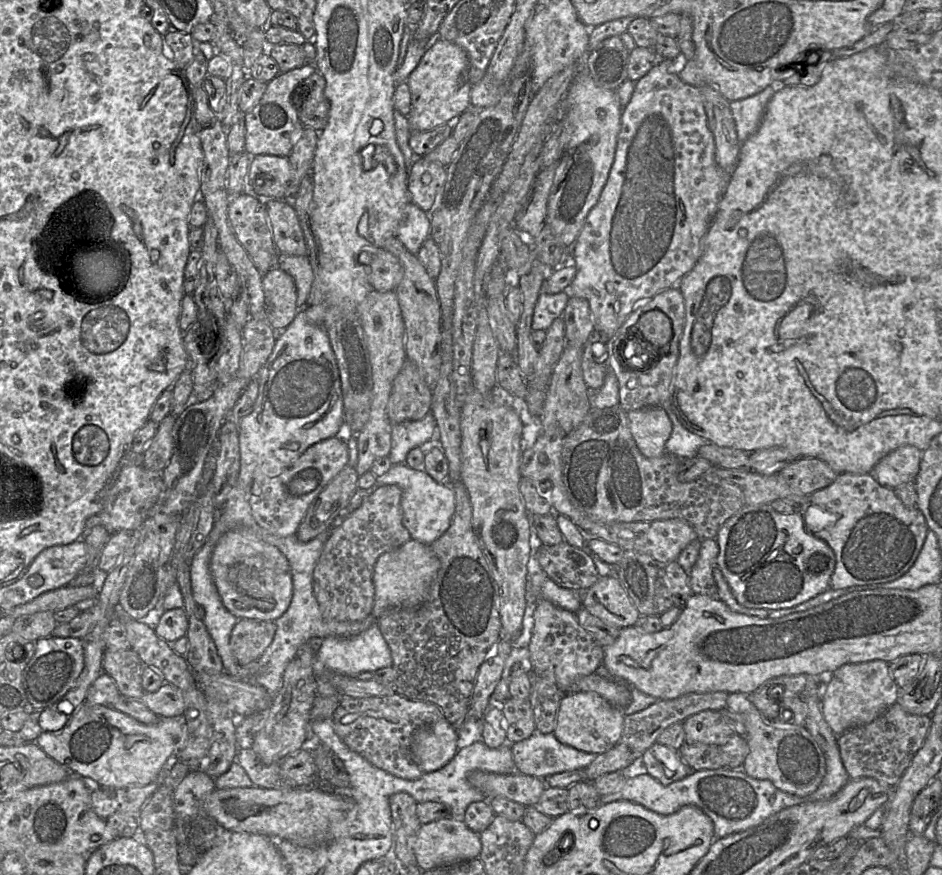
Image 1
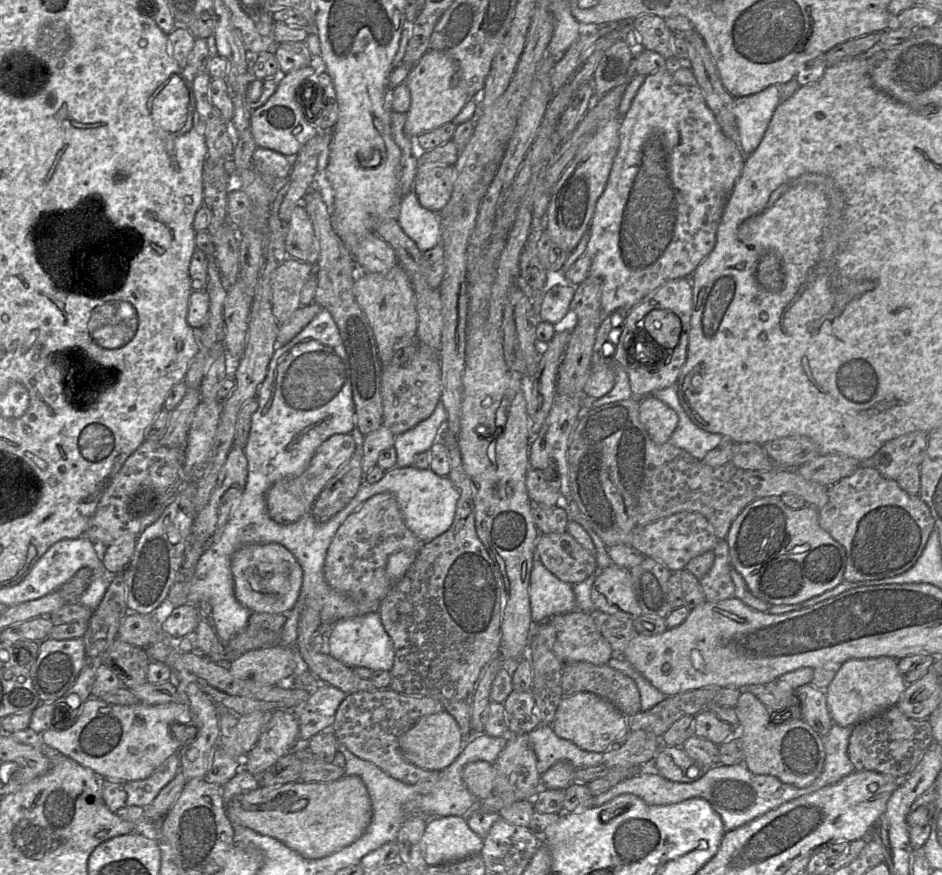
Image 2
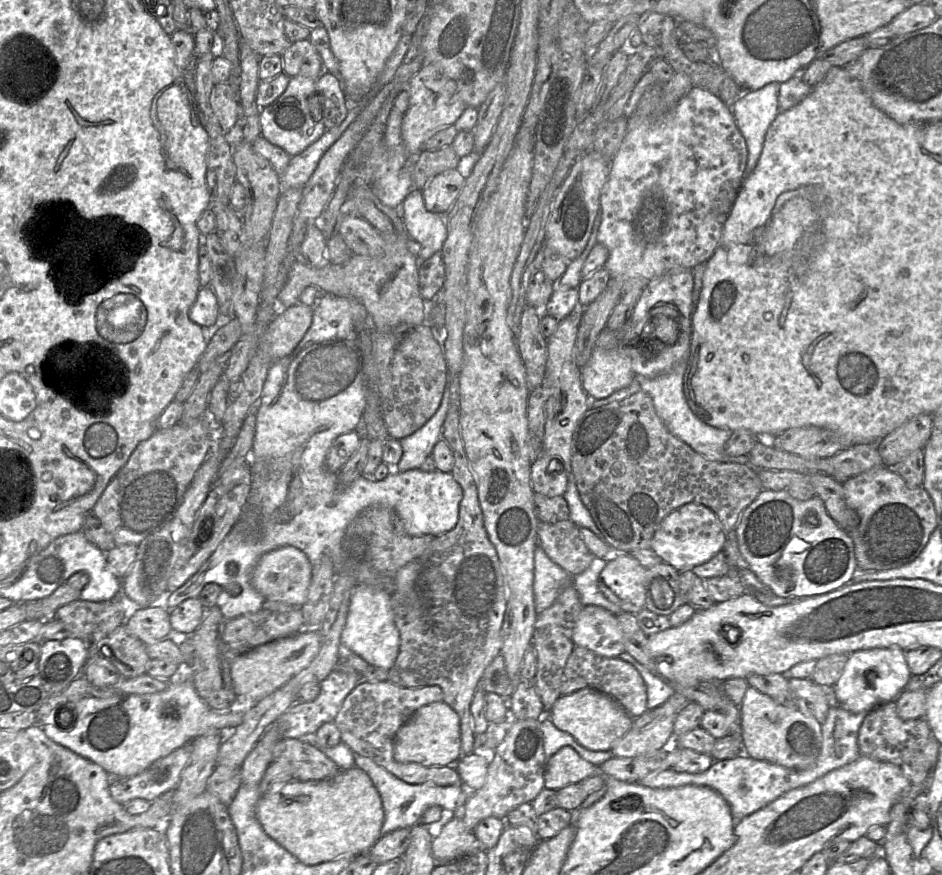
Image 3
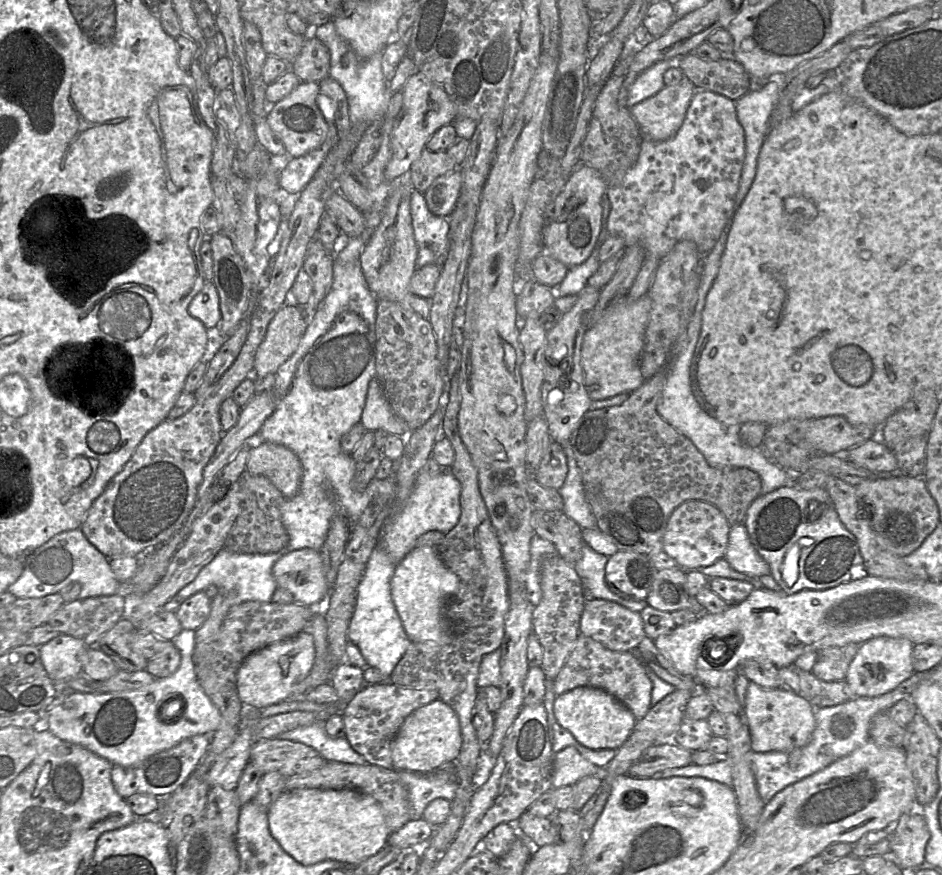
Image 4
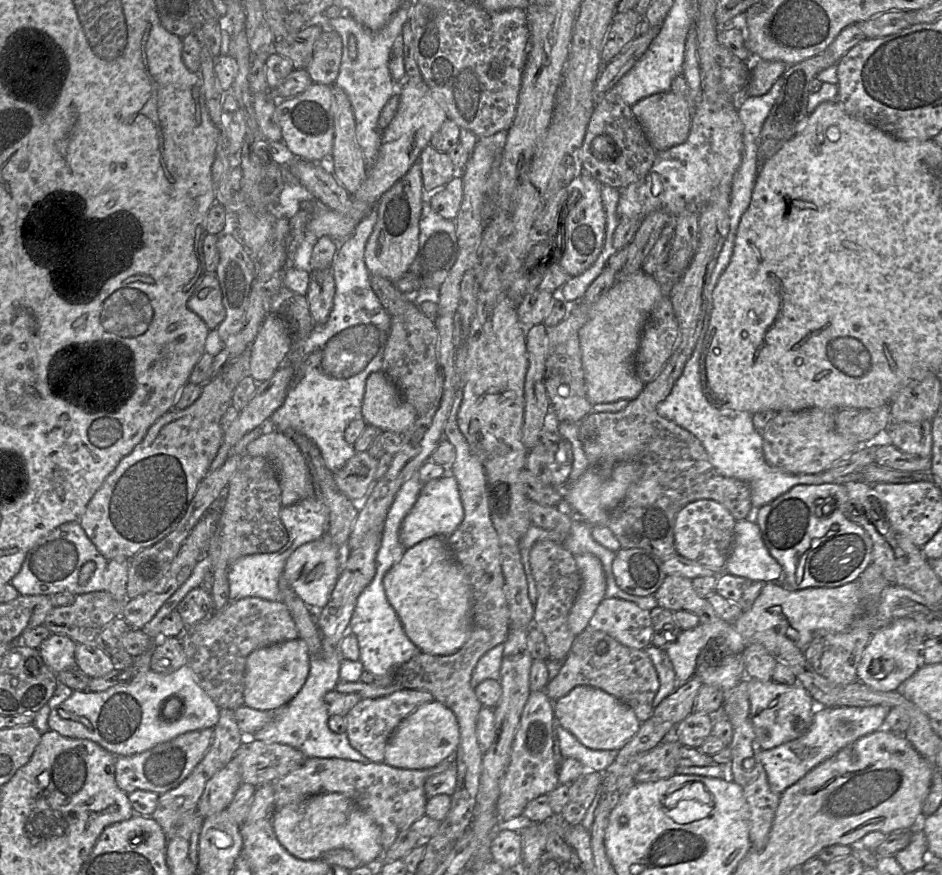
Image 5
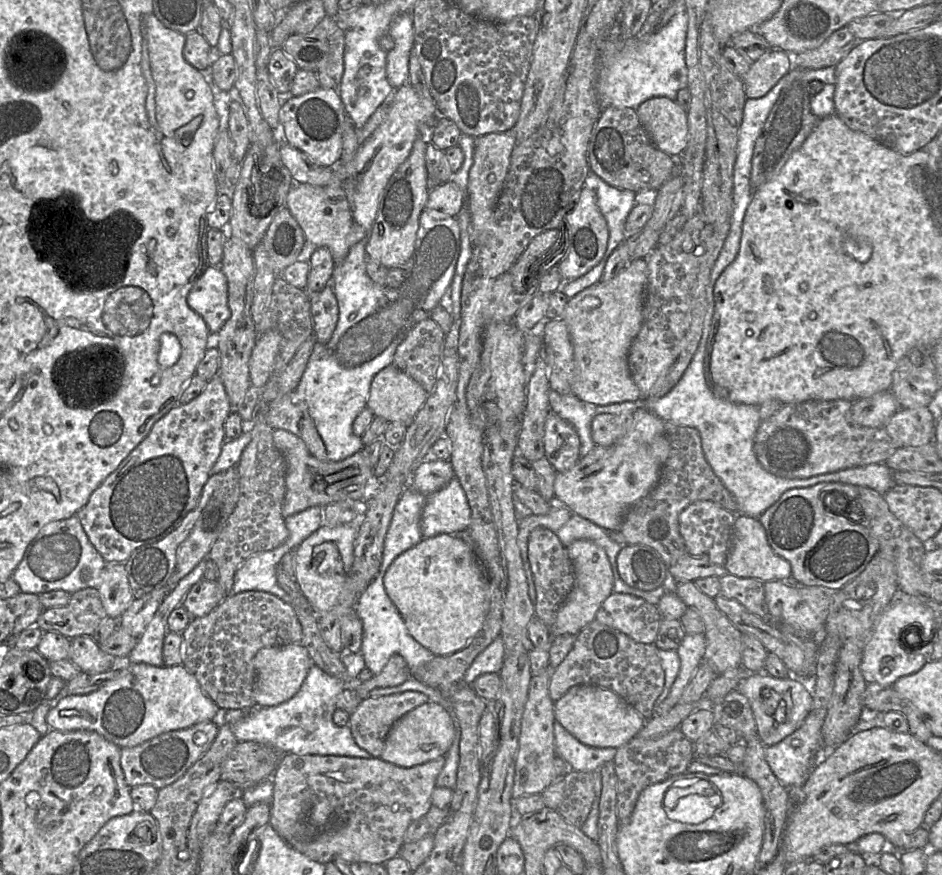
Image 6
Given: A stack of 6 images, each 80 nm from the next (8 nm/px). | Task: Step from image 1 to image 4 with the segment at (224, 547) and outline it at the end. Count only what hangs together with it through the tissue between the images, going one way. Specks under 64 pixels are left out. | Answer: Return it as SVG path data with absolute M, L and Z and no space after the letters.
M302 548L279 558L272 574L278 587L288 590L294 602L306 607L320 602L332 590L325 578L320 551Z

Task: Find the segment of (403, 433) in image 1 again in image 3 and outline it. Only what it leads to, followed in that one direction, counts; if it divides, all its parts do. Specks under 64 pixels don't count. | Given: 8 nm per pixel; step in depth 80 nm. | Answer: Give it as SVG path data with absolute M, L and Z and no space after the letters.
M444 394L435 414L417 431L399 440L401 459L392 470L405 472L418 469L441 438L441 431L450 406L450 394Z

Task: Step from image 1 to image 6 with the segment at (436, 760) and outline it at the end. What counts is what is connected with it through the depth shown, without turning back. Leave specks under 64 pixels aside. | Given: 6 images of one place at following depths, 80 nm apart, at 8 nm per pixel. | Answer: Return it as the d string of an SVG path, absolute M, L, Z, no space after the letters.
M429 701L407 712L390 728L380 758L401 767L412 767L445 757L456 733L451 713L438 703Z

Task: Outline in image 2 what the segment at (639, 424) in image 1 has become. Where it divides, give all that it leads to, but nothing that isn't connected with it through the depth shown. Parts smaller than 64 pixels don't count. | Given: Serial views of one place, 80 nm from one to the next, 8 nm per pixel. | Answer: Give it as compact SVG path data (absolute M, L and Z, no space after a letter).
M653 396L640 400L639 418L656 444L668 442L678 423L675 411Z

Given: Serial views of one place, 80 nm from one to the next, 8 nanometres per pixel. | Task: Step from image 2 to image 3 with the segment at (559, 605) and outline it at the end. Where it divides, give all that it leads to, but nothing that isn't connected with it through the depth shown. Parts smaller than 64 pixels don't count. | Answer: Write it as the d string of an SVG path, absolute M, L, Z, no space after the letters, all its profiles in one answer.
M536 545L533 569L533 596L536 613L539 614L549 608L570 584L572 584L572 577L555 564L539 545Z

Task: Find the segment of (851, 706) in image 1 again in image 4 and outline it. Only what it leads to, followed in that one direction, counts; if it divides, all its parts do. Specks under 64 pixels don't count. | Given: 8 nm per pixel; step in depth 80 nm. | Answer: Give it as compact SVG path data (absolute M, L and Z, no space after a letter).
M878 637L868 640L859 646L844 681L856 698L875 698L887 694L914 674L914 646L911 641L904 638Z

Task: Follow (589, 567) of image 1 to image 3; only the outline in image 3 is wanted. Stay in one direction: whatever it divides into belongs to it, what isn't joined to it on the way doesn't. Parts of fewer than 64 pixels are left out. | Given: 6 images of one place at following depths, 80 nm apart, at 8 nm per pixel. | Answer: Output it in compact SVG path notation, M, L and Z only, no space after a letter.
M569 519L556 523L538 522L537 545L544 550L546 555L555 564L565 570L571 577L585 571L594 557L581 539L579 527Z

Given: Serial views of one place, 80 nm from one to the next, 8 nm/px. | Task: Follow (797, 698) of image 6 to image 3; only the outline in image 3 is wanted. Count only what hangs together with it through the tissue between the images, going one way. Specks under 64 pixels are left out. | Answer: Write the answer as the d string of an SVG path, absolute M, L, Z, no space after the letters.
M749 686L739 711L739 737L745 755L795 770L807 770L814 766L822 743L821 724L814 717L803 715L797 708L778 704Z

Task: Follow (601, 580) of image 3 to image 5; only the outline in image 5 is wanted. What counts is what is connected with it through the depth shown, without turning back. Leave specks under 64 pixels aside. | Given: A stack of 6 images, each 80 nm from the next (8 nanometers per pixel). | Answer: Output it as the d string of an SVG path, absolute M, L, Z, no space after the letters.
M620 548L612 562L616 584L634 596L654 594L666 577L660 558L641 548Z

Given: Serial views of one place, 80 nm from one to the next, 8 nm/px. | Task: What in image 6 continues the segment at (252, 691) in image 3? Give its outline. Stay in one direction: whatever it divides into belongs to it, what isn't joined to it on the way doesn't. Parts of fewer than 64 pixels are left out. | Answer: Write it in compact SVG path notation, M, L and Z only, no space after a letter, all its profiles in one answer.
M302 643L260 649L253 660L256 671L254 699L256 706L269 707L281 704L293 697L302 686L312 661Z

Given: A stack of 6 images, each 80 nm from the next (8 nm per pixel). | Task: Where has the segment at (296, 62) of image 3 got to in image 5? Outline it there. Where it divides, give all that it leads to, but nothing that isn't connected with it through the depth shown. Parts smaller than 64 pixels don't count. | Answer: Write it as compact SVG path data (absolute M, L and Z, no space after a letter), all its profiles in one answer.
M324 31L313 45L313 55L306 71L313 83L332 86L342 59L342 39L335 31Z

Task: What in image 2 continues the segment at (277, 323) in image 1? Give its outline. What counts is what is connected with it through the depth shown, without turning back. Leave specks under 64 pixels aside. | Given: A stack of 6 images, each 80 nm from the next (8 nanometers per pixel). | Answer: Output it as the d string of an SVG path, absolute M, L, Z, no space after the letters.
M287 258L272 274L272 312L278 325L284 324L297 310L306 281L315 277L315 265Z

